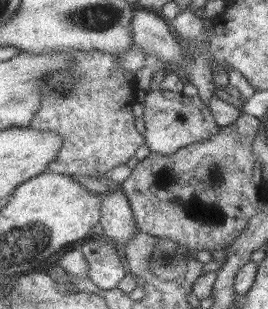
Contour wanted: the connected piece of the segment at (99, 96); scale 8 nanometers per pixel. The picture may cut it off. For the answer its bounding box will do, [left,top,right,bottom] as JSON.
[29,50,145,177]

